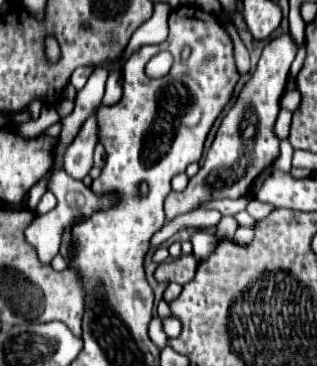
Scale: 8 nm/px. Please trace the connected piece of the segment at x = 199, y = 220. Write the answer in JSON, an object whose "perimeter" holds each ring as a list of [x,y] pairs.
{"perimeter":[[[194,210],[194,212],[188,212],[186,216],[178,216],[170,222],[164,224],[164,228],[160,232],[154,234],[152,238],[152,248],[158,248],[162,242],[166,242],[172,234],[184,230],[184,228],[196,228],[196,230],[210,230],[210,228],[216,228],[218,222],[220,222],[222,214],[216,212],[216,210]]]}

